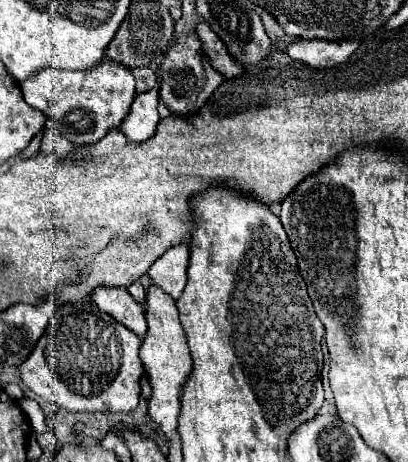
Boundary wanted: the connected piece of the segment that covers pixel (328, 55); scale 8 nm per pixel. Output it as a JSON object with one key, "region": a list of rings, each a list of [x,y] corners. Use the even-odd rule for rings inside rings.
{"region":[[[296,38],[296,40],[288,42],[284,52],[296,62],[324,70],[324,68],[338,66],[340,62],[346,62],[346,58],[350,58],[350,54],[356,48],[358,48],[358,42],[350,42],[350,40],[328,42],[328,40]]]}

